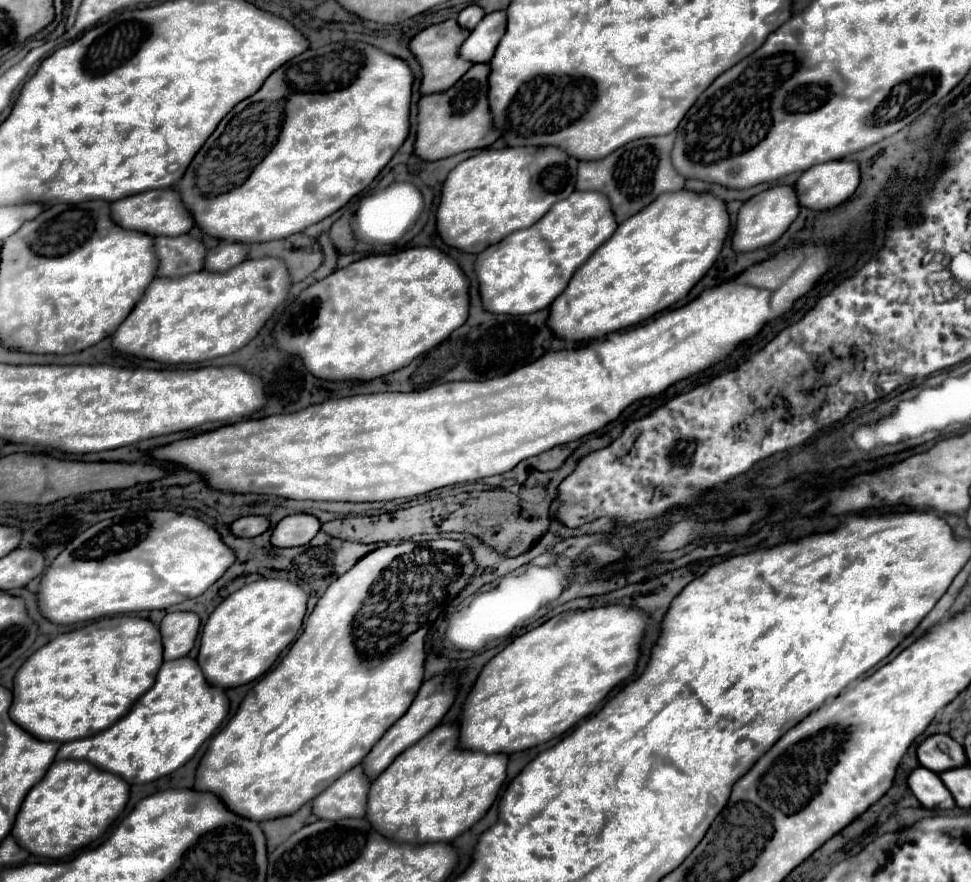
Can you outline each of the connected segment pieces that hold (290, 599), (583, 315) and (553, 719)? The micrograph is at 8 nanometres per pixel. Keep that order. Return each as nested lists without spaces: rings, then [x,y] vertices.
[[[260,579],[228,595],[212,611],[200,639],[198,663],[208,683],[230,689],[268,673],[280,653],[298,637],[306,611],[306,591],[286,579]]]
[[[672,191],[670,195],[658,195],[650,207],[638,211],[624,223],[618,225],[614,235],[598,247],[598,251],[582,265],[564,295],[552,303],[552,313],[548,317],[548,327],[564,339],[596,339],[606,333],[626,329],[640,321],[650,319],[652,315],[668,309],[670,305],[684,299],[690,289],[708,273],[708,269],[718,259],[724,241],[730,231],[730,217],[726,211],[726,203],[712,193],[696,193],[696,191]]]
[[[606,605],[586,611],[560,613],[540,627],[516,637],[506,649],[492,657],[478,675],[462,709],[460,745],[464,749],[510,755],[564,735],[578,721],[592,715],[608,693],[636,671],[648,623],[648,613],[638,607]]]

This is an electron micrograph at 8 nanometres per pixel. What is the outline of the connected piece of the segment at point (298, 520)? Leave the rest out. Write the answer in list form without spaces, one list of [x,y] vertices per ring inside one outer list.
[[[296,513],[284,517],[272,533],[272,543],[276,547],[296,547],[296,545],[306,545],[318,531],[320,531],[320,521],[310,515],[310,513]]]

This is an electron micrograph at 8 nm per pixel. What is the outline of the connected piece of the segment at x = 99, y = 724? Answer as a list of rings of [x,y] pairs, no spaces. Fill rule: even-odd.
[[[130,615],[92,621],[80,629],[58,635],[28,657],[14,677],[14,703],[10,707],[10,717],[24,731],[42,741],[66,743],[96,735],[114,721],[122,719],[134,701],[138,701],[154,685],[154,675],[158,675],[158,667],[162,667],[162,663],[164,659],[162,643],[158,643],[158,625],[152,621]]]

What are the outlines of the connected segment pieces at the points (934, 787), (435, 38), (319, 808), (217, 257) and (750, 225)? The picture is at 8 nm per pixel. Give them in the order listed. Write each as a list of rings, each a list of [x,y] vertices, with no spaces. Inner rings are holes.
[[[918,767],[910,773],[908,785],[926,809],[954,809],[954,797],[946,789],[938,773],[926,767]]]
[[[448,19],[444,23],[430,25],[428,29],[424,29],[422,33],[418,33],[410,41],[410,49],[412,49],[412,53],[418,57],[418,61],[422,65],[422,89],[420,89],[422,95],[450,89],[474,65],[472,61],[462,59],[460,53],[458,53],[458,49],[462,47],[462,43],[466,41],[468,35],[470,35],[470,31],[464,29],[464,27],[460,27],[456,19]]]
[[[356,765],[346,775],[336,779],[322,795],[314,799],[312,813],[328,821],[364,817],[370,783],[372,779],[364,775],[364,767]]]
[[[220,241],[218,247],[210,249],[206,255],[206,271],[226,271],[248,257],[248,245],[246,243],[234,243],[234,241]]]
[[[776,185],[770,187],[756,197],[748,199],[742,209],[738,211],[738,221],[736,221],[736,233],[732,237],[732,245],[738,251],[754,251],[758,247],[764,247],[772,241],[776,241],[788,227],[790,223],[798,217],[800,213],[800,203],[798,195],[792,185]]]

